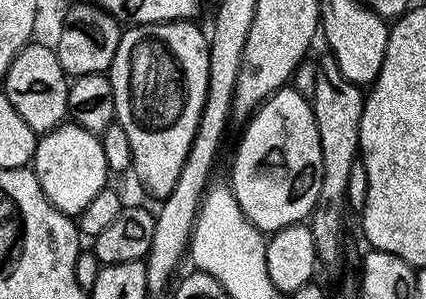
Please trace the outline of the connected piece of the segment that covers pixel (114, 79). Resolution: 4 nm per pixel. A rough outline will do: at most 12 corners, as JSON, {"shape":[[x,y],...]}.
{"shape":[[188,20],[121,31],[110,69],[131,171],[174,190],[209,86]]}

